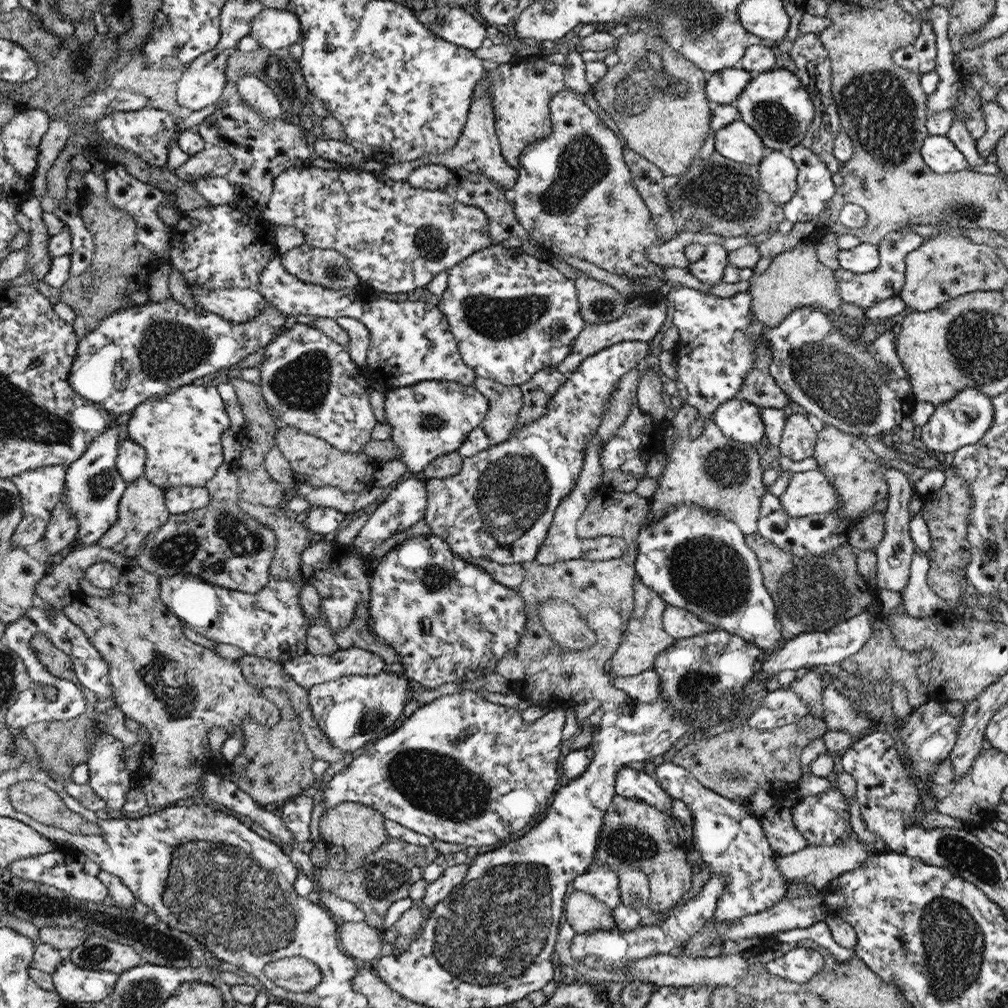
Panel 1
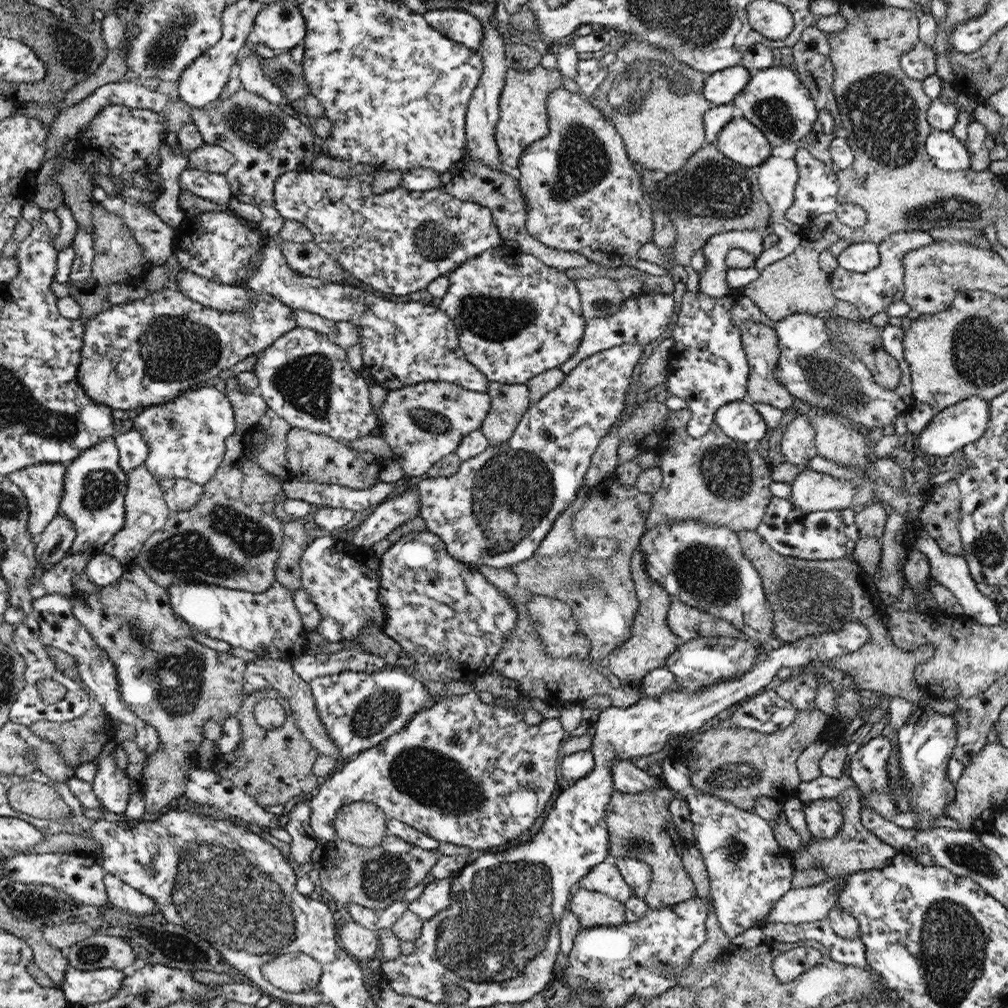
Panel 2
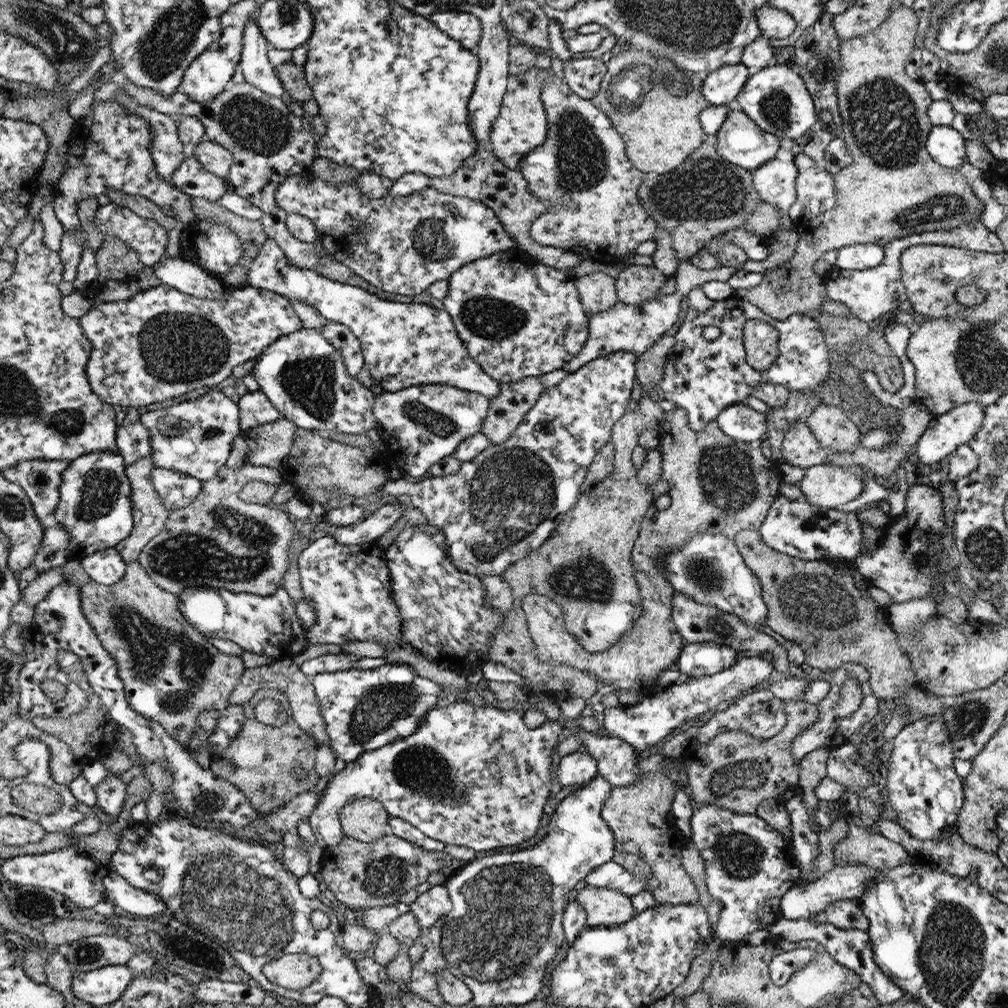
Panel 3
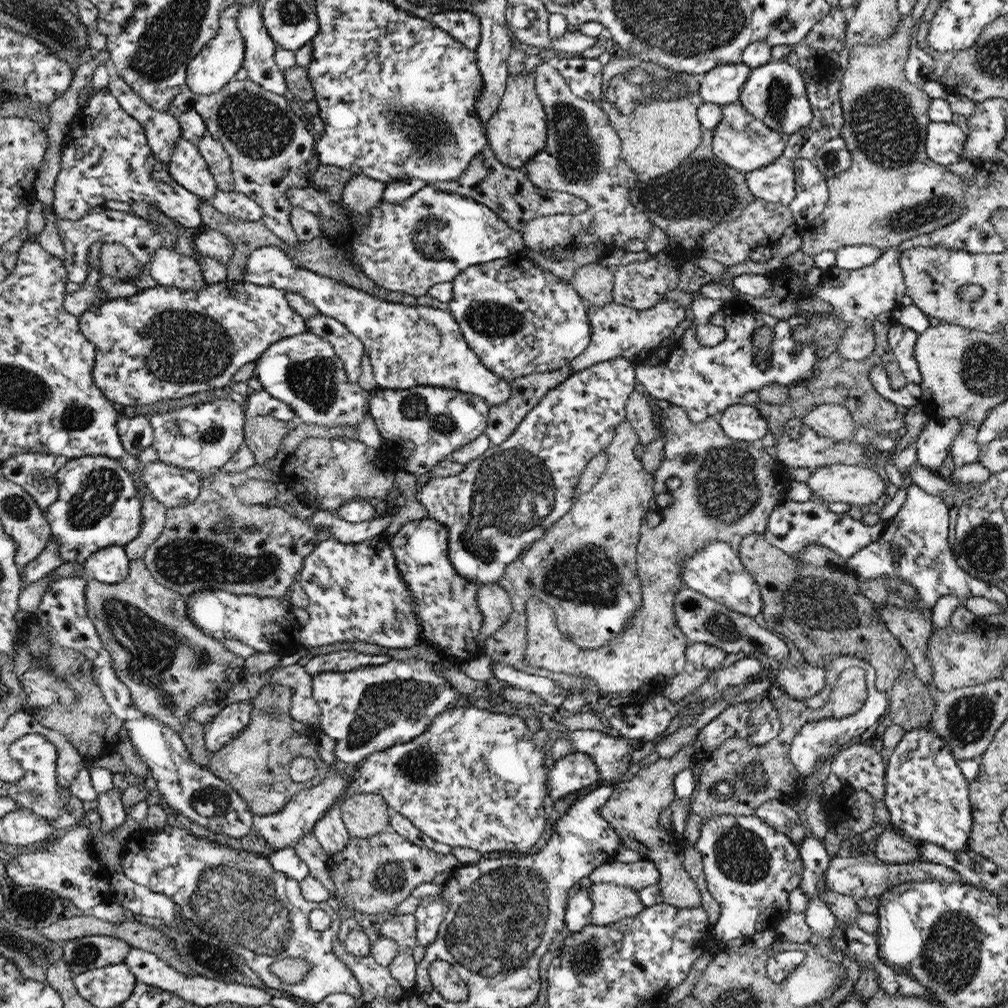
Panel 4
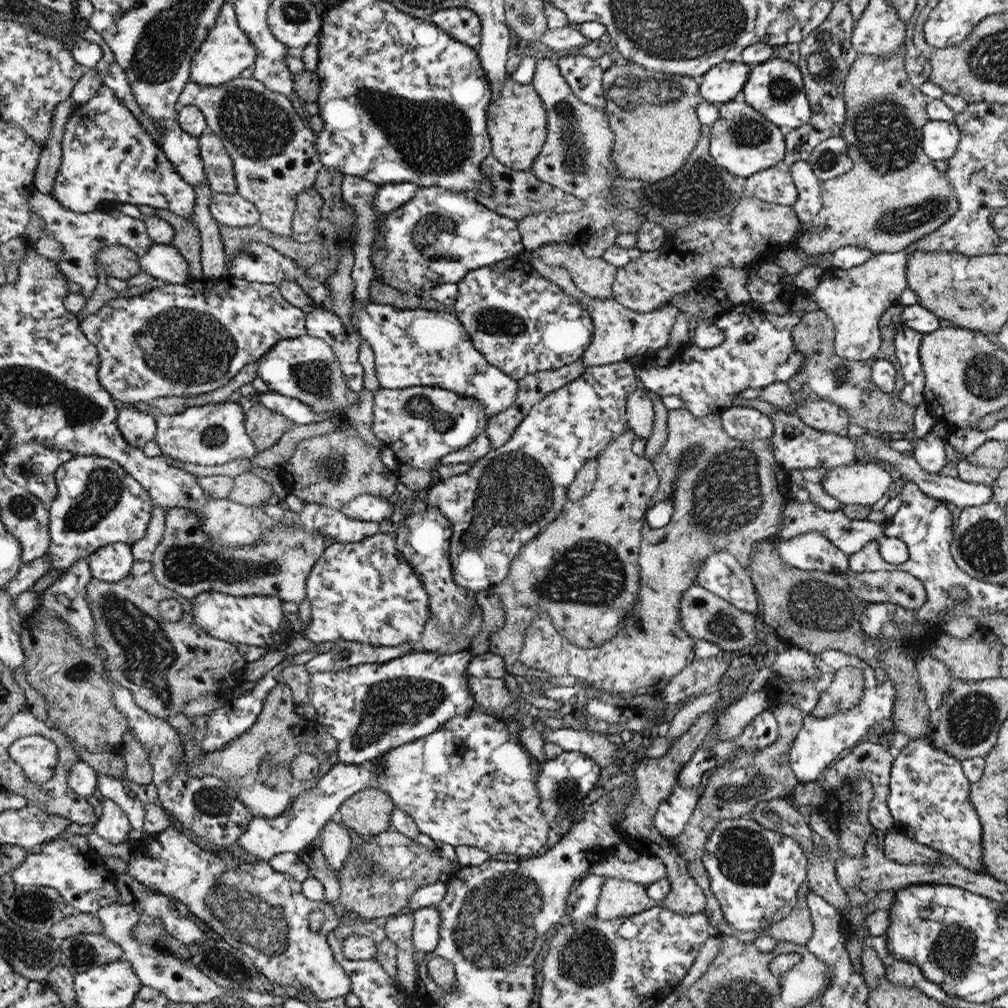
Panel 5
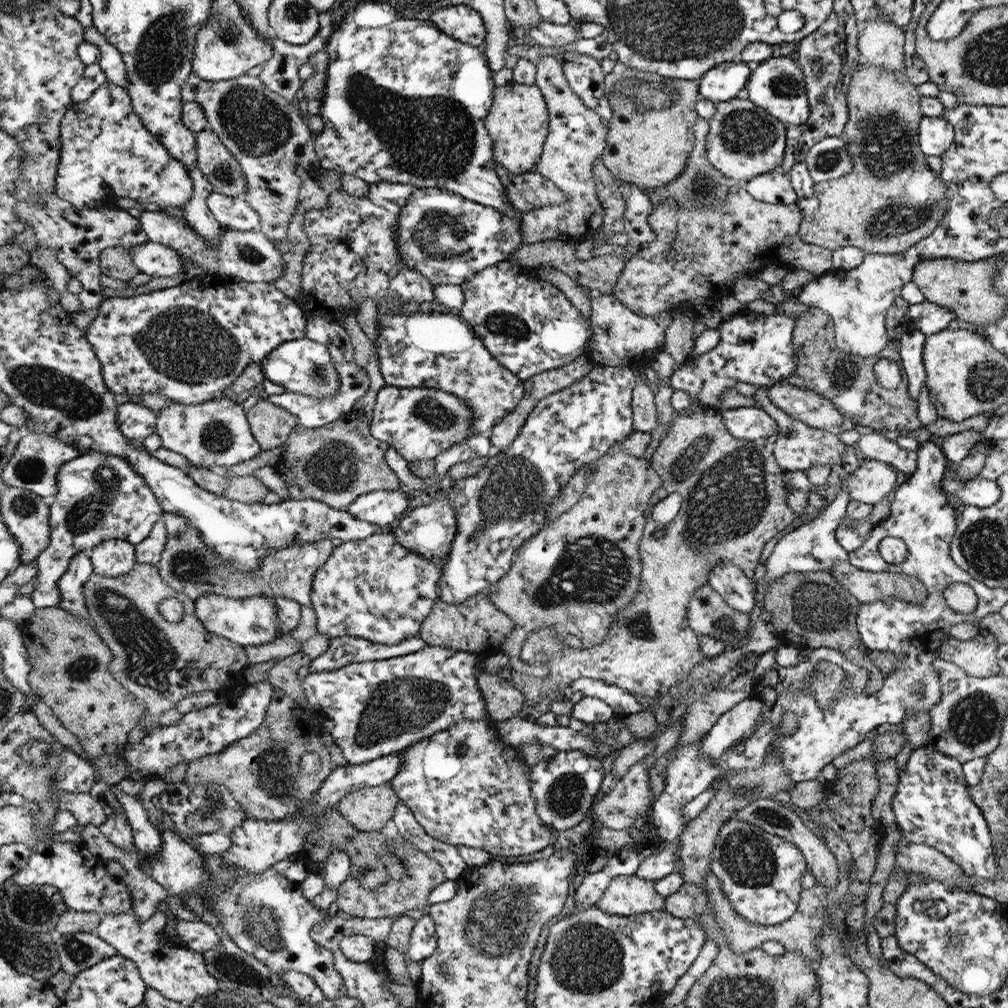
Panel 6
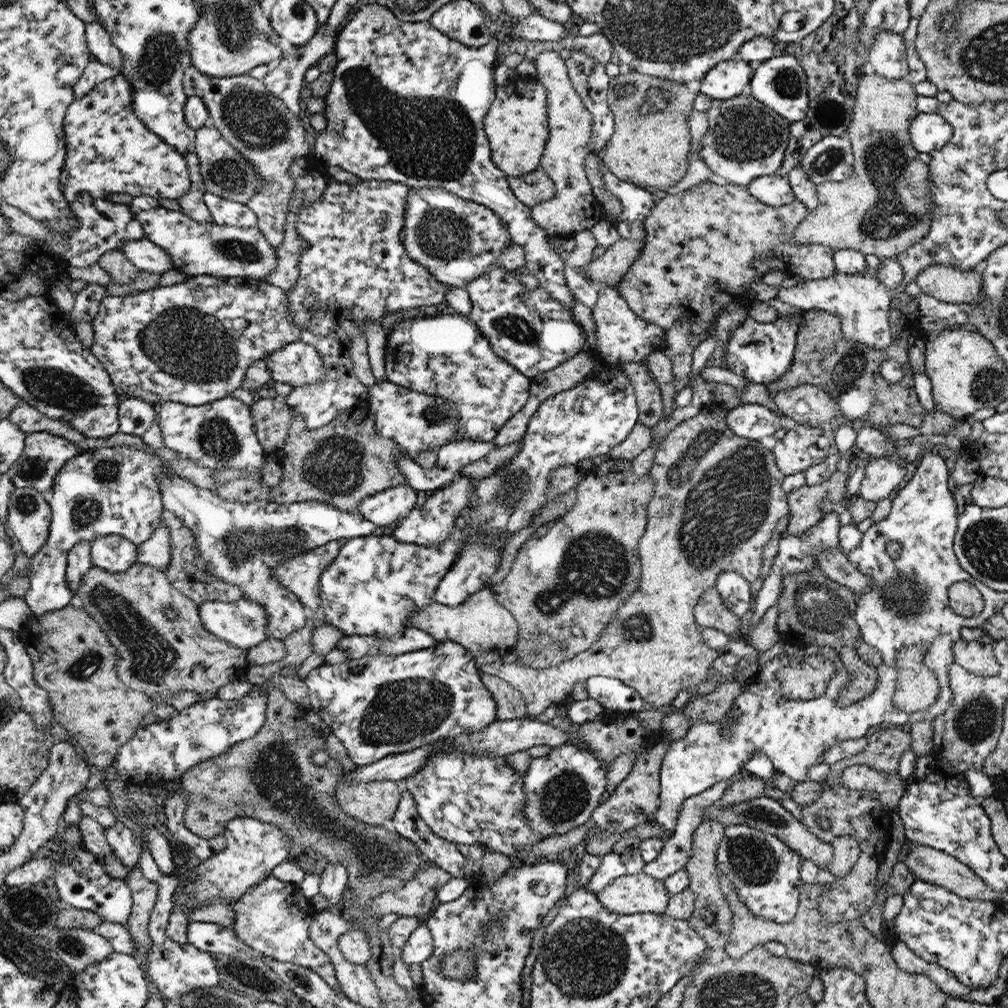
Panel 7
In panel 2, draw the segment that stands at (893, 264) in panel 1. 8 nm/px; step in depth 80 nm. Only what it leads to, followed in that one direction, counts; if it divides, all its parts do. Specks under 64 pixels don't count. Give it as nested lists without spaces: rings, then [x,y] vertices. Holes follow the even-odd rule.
[[[902,231],[894,233],[883,240],[877,248],[879,249],[880,262],[876,268],[867,273],[852,272],[845,268],[838,267],[834,272],[829,273],[833,296],[837,300],[844,300],[854,304],[864,318],[870,318],[878,312],[899,300],[903,300],[905,286],[903,283],[903,256],[915,248],[920,248],[936,241],[927,231]]]

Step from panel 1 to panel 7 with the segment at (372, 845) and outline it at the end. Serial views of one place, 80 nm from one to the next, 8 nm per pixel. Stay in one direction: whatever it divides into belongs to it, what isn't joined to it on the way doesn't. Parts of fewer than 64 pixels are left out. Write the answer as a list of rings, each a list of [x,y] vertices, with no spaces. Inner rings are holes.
[[[342,778],[335,796],[352,819],[378,827],[395,816],[402,789],[397,781],[343,782]]]

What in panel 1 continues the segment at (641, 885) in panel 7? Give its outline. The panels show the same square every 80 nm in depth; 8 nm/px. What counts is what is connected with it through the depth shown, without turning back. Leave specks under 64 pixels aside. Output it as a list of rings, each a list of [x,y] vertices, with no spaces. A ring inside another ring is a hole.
[[[575,891],[568,896],[566,915],[565,921],[576,934],[615,928],[614,908],[583,891]]]

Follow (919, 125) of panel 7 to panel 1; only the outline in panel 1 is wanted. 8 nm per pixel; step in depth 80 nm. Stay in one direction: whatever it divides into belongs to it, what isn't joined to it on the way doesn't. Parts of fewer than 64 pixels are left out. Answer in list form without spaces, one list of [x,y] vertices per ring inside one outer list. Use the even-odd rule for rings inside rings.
[[[929,135],[921,151],[924,161],[938,174],[953,173],[968,168],[964,155],[946,135]]]

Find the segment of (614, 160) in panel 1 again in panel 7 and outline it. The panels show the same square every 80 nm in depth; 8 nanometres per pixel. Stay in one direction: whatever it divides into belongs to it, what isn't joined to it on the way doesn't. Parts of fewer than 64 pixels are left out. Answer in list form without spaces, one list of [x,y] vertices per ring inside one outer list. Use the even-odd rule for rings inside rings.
[[[544,50],[536,61],[537,81],[547,87],[547,107],[550,115],[550,141],[543,153],[541,169],[554,181],[556,194],[552,200],[532,207],[531,217],[550,234],[574,237],[581,230],[590,230],[600,221],[593,188],[585,171],[586,157],[595,150],[592,130],[595,119],[576,93],[564,60],[556,51]]]

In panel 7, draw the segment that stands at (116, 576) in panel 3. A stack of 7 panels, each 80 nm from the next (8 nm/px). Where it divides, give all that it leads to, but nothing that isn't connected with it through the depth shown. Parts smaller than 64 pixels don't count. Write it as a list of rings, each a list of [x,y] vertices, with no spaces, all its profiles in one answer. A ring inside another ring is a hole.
[[[109,534],[92,542],[93,561],[108,572],[126,572],[137,562],[137,546],[120,534]]]

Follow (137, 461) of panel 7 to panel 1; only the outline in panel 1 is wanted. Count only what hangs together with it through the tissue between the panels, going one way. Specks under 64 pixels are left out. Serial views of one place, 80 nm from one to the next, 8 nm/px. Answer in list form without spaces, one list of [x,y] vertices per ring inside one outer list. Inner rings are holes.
[[[113,424],[107,433],[90,445],[87,453],[78,462],[67,468],[66,500],[80,521],[78,541],[82,542],[83,547],[99,544],[119,516],[119,500],[127,484],[115,463],[119,451],[118,432],[118,427]]]

